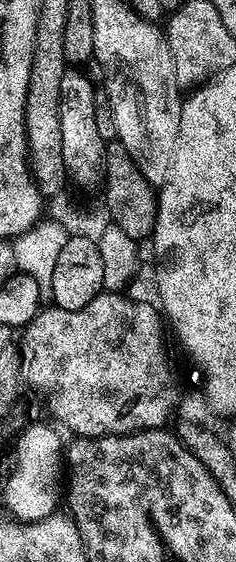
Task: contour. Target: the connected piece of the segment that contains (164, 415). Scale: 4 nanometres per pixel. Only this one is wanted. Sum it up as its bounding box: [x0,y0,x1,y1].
[21,291,179,437]

